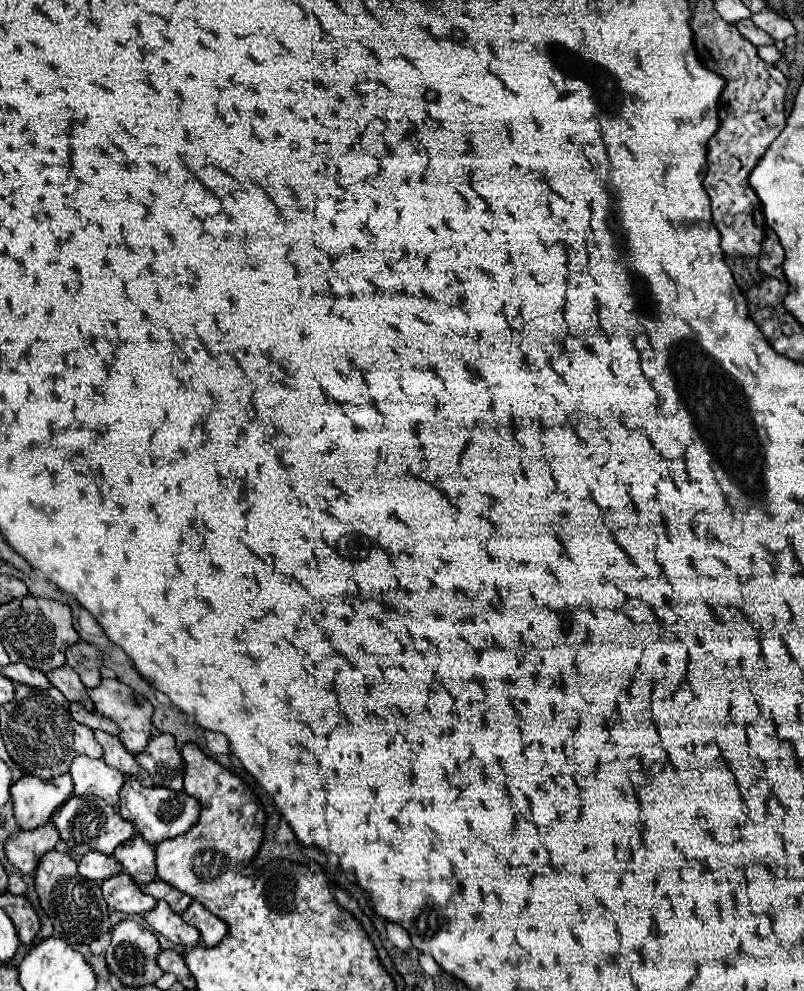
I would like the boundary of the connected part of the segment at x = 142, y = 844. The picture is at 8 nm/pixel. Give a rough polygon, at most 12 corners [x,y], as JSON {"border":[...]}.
{"border":[[138,832],[114,850],[136,884],[156,880],[154,846]]}

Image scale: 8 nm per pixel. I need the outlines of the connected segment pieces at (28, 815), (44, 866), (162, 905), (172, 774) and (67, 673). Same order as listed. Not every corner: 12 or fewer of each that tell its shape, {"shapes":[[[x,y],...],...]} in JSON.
{"shapes":[[[70,774],[22,776],[10,786],[16,822],[34,830],[74,790]],[[68,852],[42,856],[34,886],[68,944],[108,932],[108,904]],[[168,902],[144,914],[150,928],[180,946],[196,946],[200,932]],[[154,734],[136,762],[156,786],[182,790],[182,754],[172,734]],[[68,664],[50,670],[50,684],[86,710],[94,704]]]}

